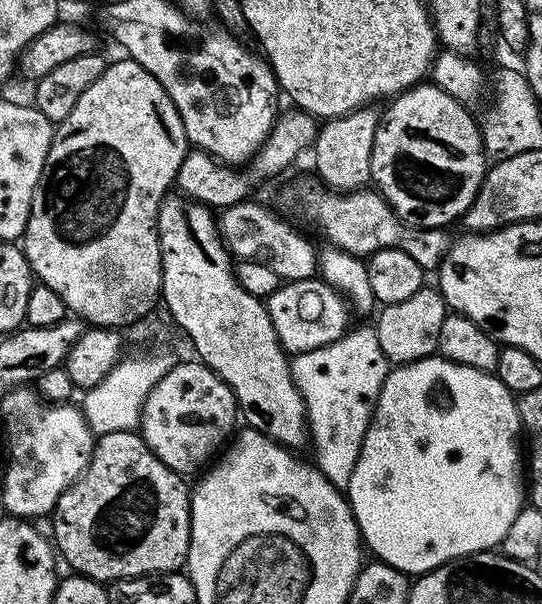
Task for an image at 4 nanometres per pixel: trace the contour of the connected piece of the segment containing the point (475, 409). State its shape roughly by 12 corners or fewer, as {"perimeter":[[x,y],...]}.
{"perimeter":[[389,370],[346,498],[415,577],[526,503],[495,374]]}

